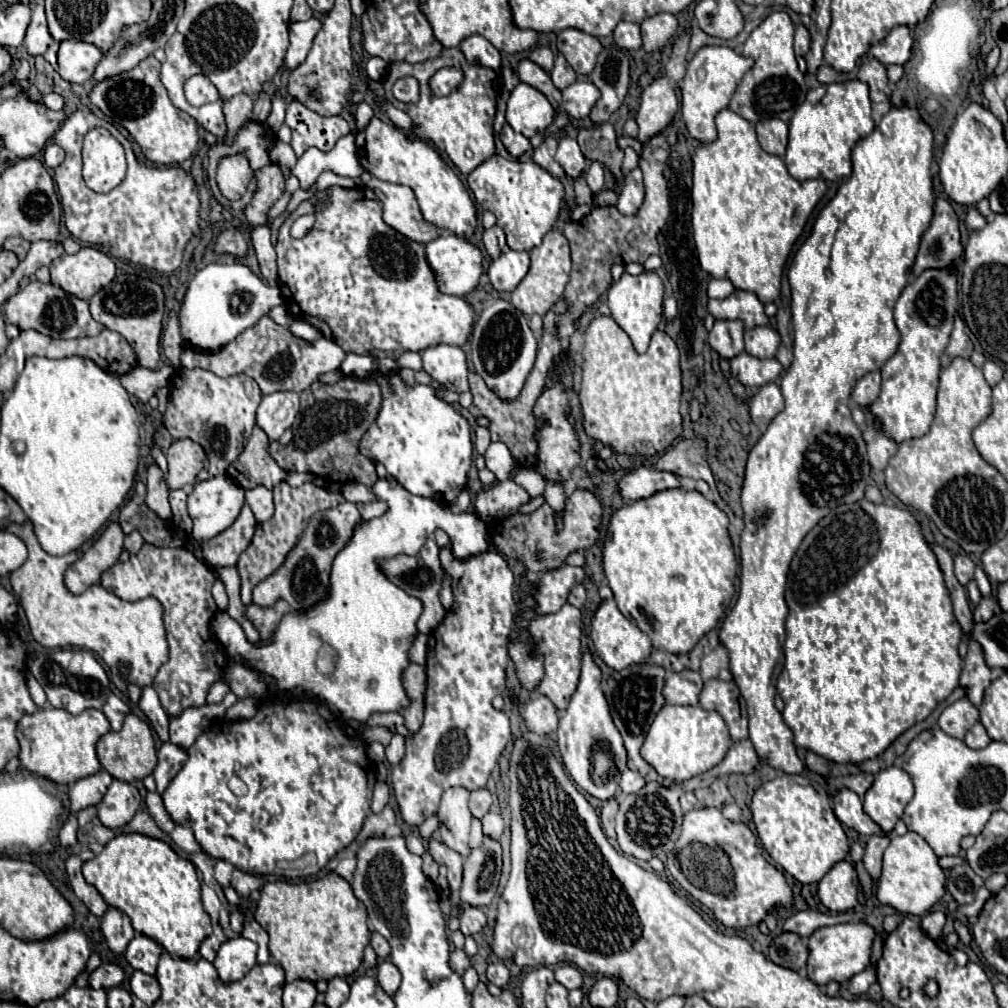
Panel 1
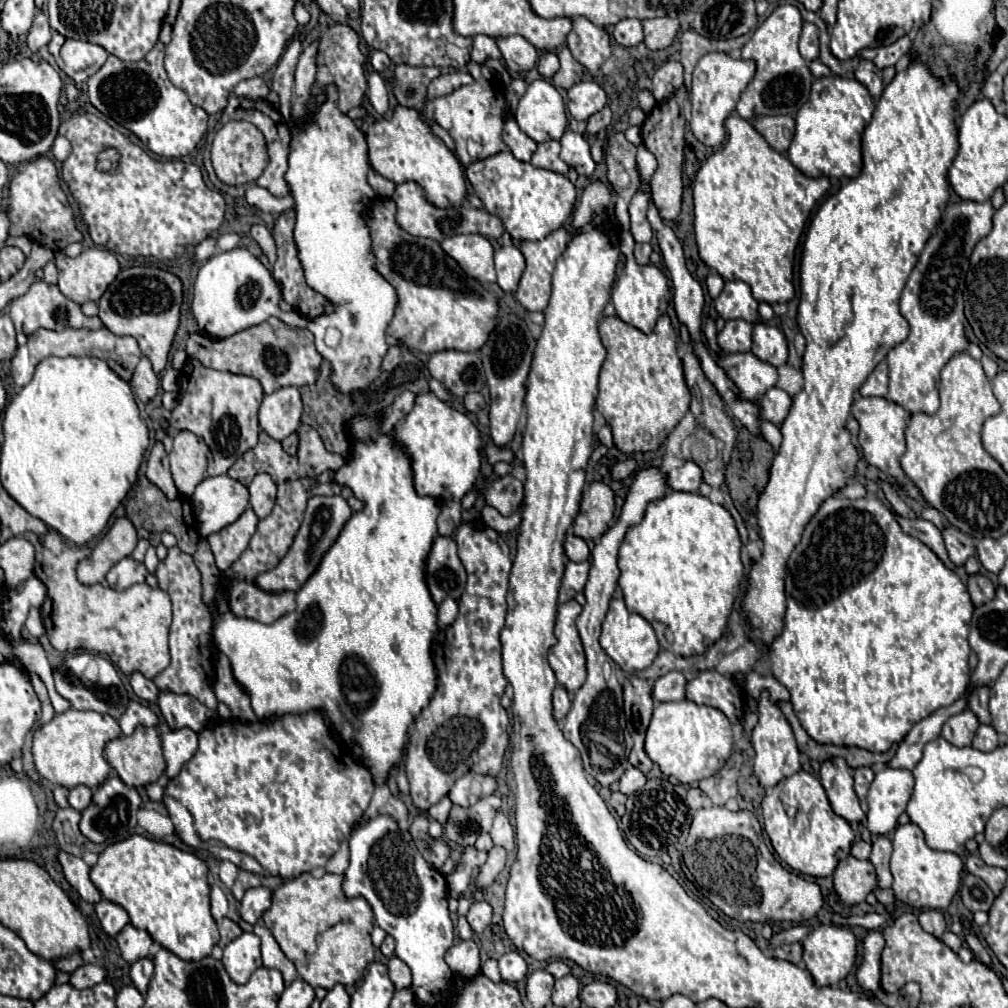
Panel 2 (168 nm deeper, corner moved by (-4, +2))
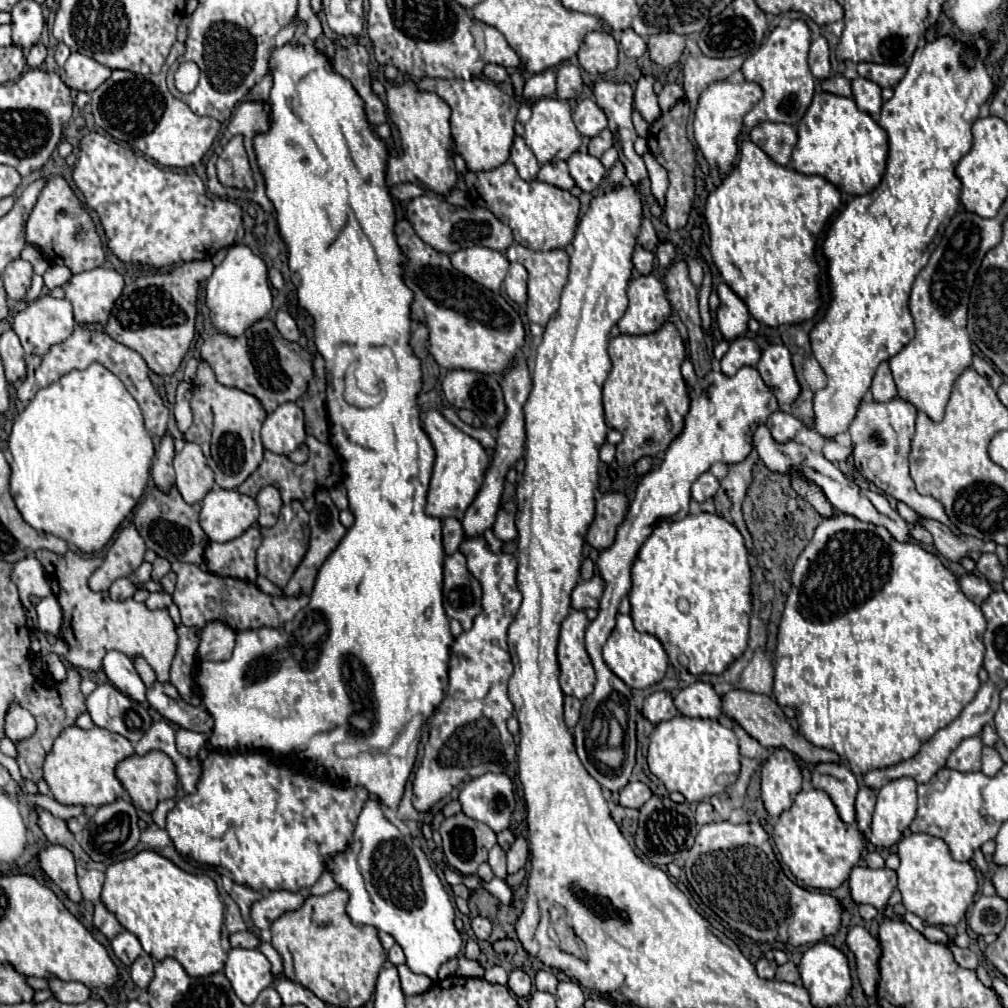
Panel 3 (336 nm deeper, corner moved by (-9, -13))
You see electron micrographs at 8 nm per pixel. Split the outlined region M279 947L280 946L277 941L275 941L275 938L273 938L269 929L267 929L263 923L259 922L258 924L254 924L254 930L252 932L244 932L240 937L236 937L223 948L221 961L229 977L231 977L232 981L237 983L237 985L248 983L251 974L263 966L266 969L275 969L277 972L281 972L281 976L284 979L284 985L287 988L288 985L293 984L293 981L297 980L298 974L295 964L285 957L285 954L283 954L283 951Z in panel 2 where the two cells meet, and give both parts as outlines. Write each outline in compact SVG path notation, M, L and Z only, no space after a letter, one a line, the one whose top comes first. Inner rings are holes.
M259 922L254 924L252 933L255 933L261 939L262 966L266 969L275 969L277 972L281 972L286 988L293 984L293 981L298 978L296 966L285 957L269 929Z
M244 932L223 948L221 961L234 983L248 983L251 974L262 966L260 937L252 932Z

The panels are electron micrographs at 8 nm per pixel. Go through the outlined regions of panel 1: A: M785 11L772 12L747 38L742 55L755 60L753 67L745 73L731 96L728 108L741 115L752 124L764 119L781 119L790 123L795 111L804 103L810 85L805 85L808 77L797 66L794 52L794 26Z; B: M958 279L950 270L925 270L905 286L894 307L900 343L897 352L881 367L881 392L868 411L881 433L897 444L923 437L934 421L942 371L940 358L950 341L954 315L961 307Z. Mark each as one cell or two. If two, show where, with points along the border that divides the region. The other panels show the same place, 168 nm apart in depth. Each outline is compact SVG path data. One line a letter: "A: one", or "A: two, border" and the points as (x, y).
A: one
B: one

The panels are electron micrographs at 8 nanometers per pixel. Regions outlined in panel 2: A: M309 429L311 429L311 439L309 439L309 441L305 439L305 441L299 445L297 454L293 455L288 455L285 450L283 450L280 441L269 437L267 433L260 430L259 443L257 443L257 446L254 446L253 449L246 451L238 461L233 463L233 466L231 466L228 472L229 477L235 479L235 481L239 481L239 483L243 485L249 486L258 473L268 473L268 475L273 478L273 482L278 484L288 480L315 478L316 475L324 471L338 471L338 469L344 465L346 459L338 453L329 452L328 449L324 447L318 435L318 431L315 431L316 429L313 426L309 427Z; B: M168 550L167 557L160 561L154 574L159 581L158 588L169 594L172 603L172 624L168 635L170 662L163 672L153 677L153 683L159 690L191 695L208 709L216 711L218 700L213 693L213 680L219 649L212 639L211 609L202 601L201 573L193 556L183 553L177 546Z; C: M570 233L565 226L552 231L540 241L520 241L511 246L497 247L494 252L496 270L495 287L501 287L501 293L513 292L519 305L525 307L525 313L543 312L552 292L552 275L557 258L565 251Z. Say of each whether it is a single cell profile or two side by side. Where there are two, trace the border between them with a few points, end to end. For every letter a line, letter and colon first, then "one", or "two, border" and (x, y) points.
A: one
B: one
C: two, border (517, 243), (516, 245), (525, 260), (525, 265), (515, 292)

